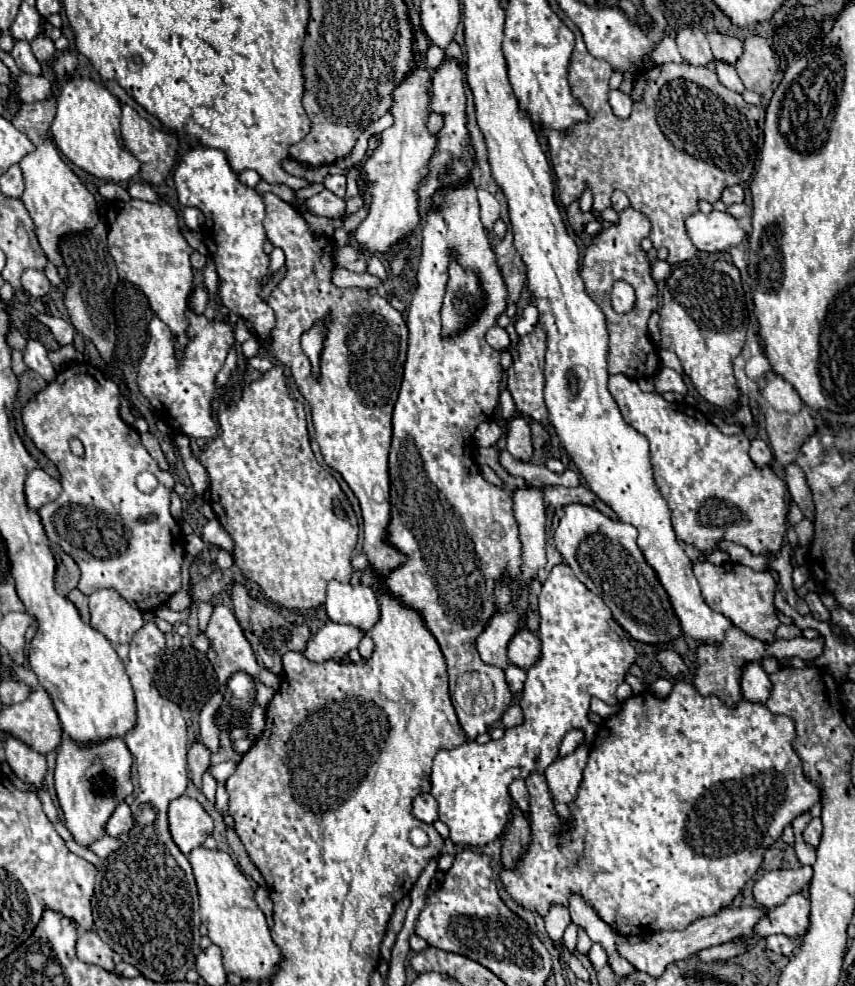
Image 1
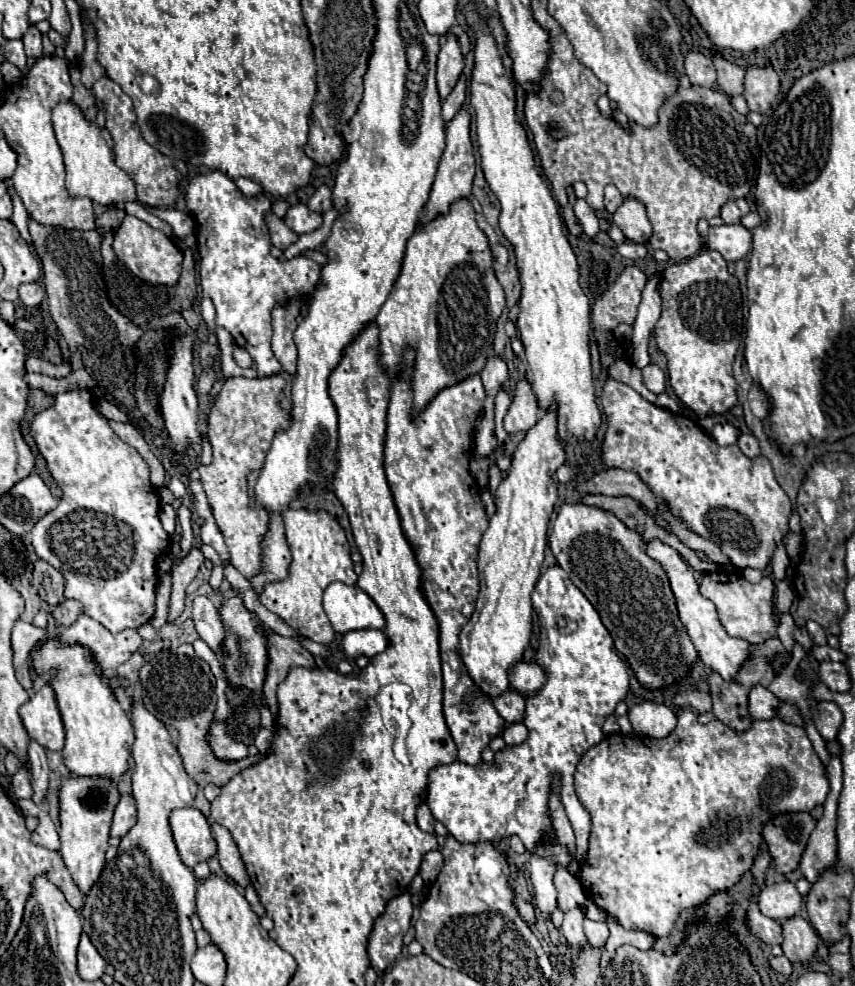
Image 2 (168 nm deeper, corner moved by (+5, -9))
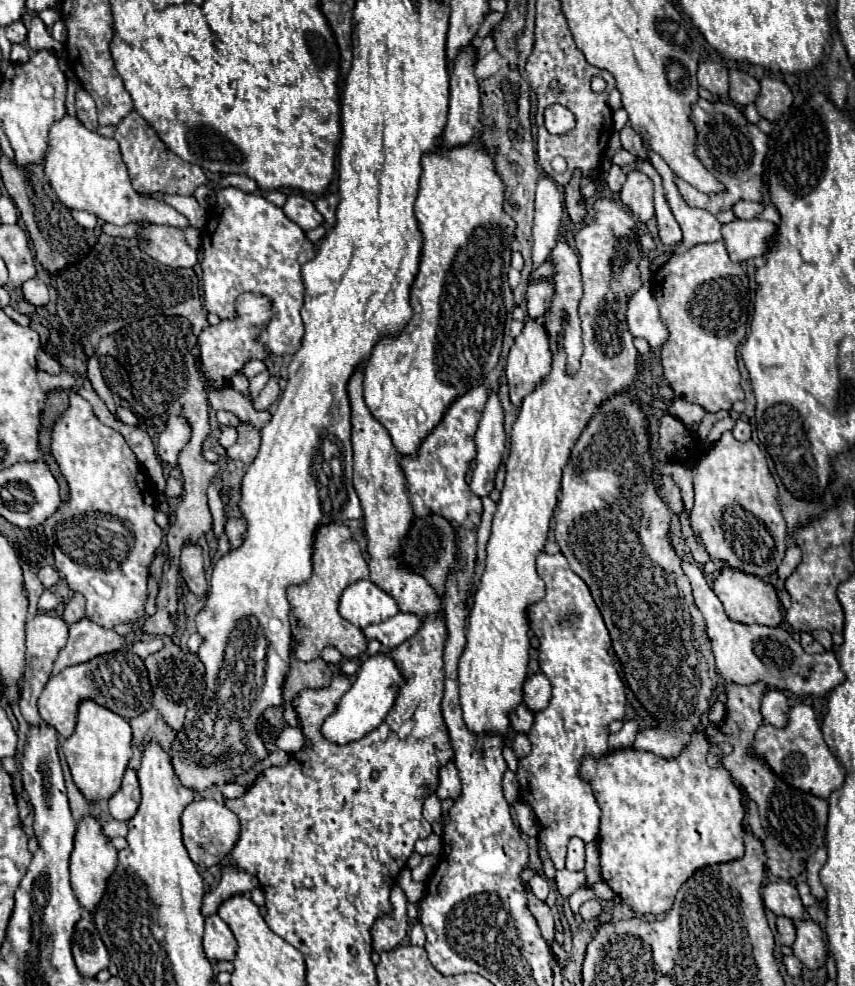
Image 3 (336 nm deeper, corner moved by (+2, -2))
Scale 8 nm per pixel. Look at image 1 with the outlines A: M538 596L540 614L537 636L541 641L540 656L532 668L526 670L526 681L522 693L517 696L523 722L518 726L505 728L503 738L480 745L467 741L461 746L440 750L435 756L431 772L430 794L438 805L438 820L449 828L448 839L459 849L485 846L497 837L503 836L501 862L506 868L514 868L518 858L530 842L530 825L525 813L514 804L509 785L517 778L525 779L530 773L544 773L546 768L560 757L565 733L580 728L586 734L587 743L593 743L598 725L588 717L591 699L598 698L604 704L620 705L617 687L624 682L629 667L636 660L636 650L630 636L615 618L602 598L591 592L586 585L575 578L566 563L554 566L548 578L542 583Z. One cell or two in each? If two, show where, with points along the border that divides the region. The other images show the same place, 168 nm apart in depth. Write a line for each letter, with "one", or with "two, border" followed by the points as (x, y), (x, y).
A: two, border (513, 802), (509, 818), (502, 834)

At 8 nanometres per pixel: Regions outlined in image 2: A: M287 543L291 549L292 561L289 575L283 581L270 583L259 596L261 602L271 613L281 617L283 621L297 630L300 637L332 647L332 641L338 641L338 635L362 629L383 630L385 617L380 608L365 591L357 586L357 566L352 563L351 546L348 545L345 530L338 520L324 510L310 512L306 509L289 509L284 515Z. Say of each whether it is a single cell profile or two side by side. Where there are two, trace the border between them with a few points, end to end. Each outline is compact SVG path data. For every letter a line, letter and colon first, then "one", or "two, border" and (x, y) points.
A: two, border (356, 585), (334, 581), (323, 592), (323, 611), (338, 634)

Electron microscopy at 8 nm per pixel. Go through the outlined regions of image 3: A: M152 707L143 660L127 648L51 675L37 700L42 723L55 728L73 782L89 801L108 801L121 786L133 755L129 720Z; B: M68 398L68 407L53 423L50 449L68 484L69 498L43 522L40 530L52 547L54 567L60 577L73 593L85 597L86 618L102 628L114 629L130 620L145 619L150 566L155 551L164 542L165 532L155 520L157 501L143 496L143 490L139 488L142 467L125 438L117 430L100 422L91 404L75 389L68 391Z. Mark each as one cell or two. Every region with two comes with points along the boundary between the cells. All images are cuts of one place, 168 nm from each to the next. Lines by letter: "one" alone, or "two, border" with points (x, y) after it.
A: two, border (128, 720), (108, 707), (87, 697), (77, 705), (73, 731), (61, 740)
B: one

